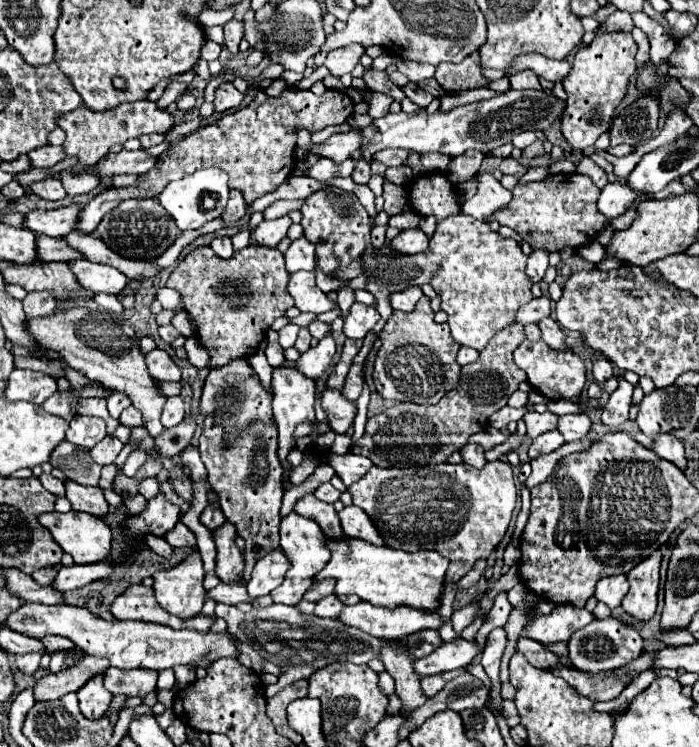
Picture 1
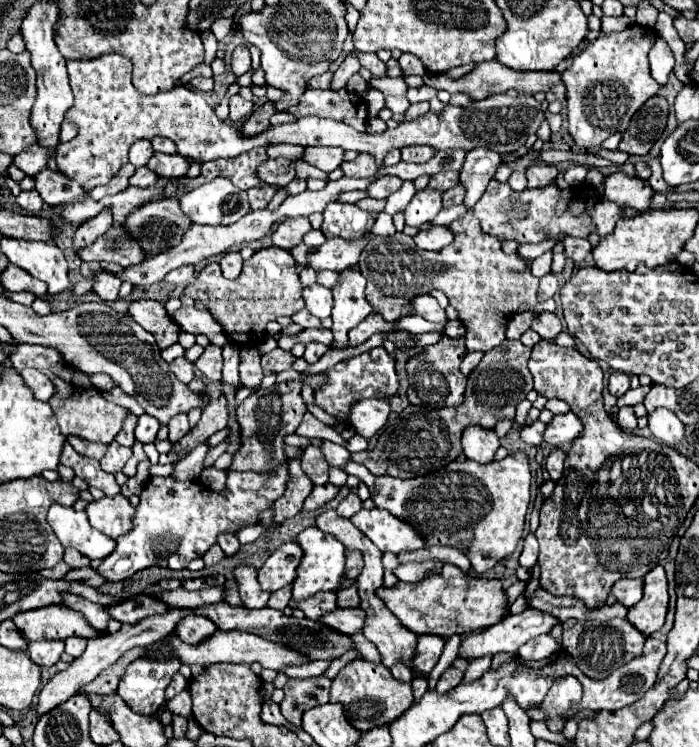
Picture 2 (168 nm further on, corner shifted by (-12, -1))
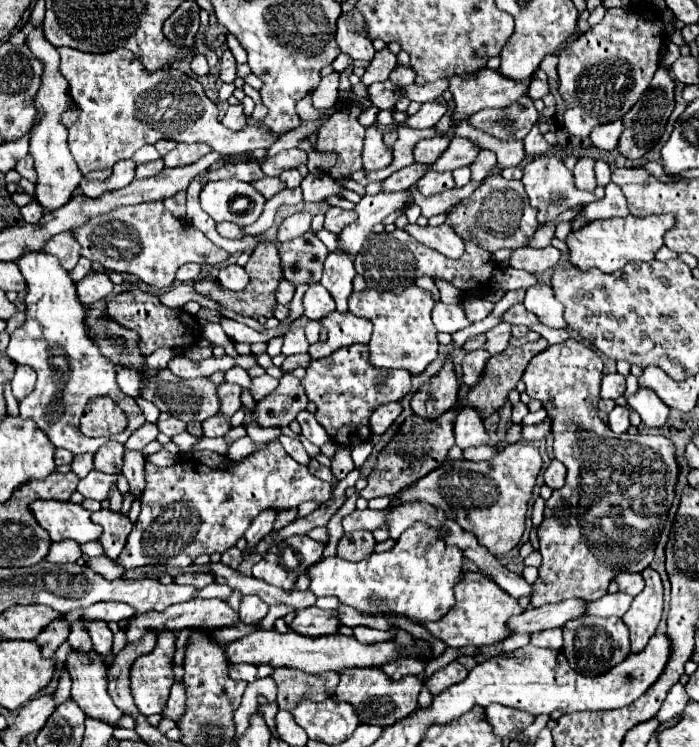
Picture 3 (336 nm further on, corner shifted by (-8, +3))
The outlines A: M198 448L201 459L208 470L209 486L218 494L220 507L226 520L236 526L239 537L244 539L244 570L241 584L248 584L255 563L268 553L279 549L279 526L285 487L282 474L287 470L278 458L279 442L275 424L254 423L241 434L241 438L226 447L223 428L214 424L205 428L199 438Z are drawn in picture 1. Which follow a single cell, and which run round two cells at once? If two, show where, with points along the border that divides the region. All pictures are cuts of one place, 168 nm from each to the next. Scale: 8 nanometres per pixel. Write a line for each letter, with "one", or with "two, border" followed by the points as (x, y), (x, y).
A: one

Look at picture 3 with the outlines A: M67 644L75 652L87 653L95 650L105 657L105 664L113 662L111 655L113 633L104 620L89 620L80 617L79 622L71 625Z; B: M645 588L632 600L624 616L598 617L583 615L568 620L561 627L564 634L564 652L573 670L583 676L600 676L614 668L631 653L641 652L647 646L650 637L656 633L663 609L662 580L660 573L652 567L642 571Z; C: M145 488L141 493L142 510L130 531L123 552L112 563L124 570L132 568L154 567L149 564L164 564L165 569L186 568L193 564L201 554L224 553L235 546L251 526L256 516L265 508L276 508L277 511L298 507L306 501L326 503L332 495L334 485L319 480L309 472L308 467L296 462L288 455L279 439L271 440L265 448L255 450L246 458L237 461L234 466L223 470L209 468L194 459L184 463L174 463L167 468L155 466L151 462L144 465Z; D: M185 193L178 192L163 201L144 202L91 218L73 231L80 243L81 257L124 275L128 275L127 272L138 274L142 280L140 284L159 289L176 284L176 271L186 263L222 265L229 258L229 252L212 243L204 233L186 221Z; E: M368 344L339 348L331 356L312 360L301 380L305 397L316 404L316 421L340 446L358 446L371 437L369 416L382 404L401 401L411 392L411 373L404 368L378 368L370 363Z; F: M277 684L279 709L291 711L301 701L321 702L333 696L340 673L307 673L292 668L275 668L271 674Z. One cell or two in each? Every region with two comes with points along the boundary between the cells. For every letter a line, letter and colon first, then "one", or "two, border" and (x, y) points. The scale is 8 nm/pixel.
A: two, border (78, 623), (87, 631), (93, 649)
B: two, border (622, 617), (621, 619), (628, 631), (631, 652)
C: one
D: two, border (163, 201), (162, 204), (175, 217), (184, 219)
E: one
F: one

